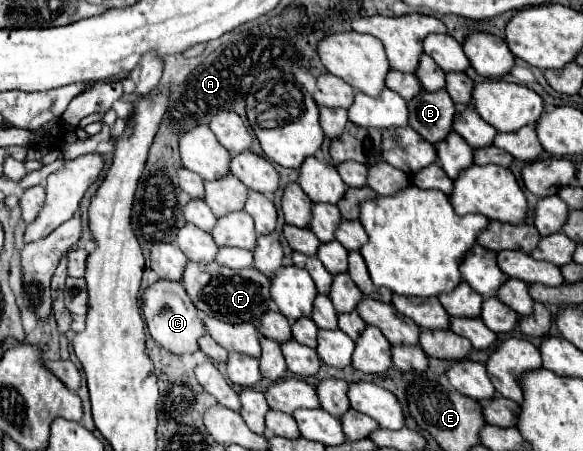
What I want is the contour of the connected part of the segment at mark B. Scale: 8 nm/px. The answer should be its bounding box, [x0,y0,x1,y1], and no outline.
[407,89,455,143]

